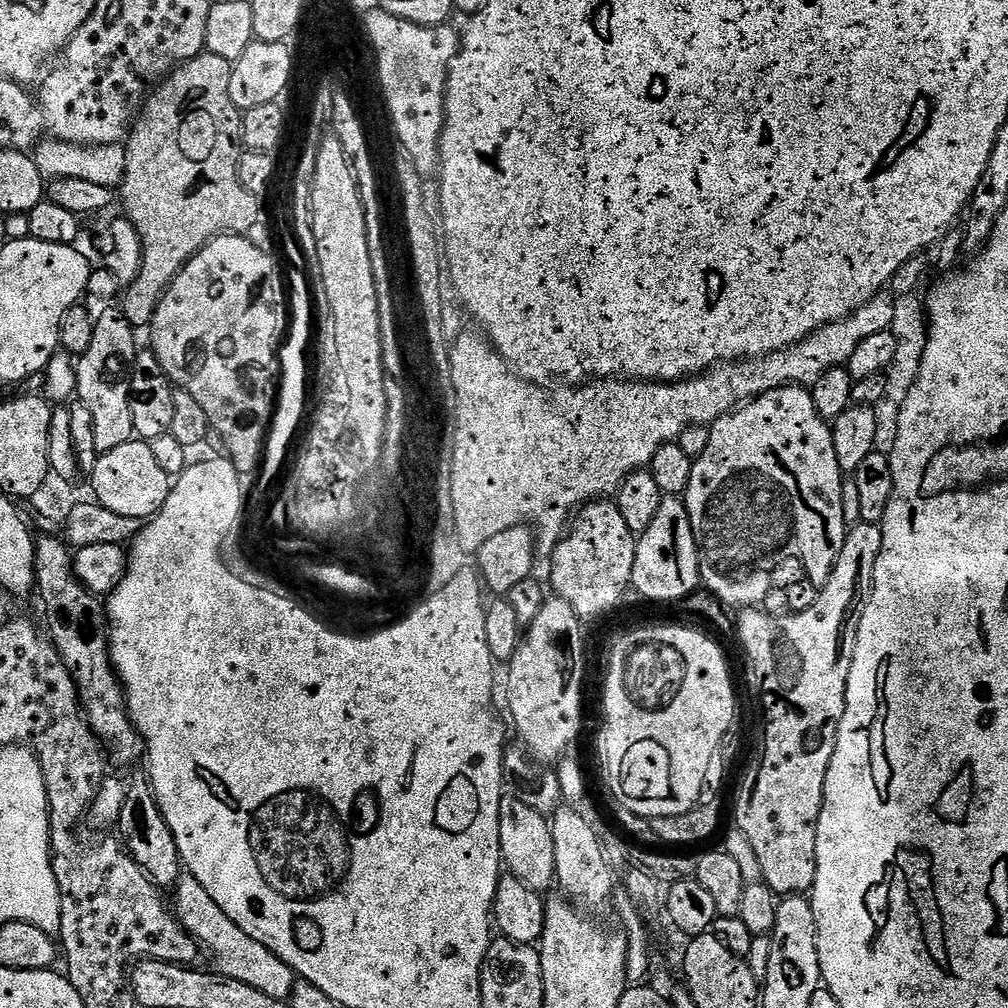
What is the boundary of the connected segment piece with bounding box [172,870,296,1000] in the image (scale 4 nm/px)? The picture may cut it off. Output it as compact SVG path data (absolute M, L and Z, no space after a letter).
M186 870L181 871L174 885L174 915L191 938L207 948L214 954L218 970L228 978L235 978L248 986L260 990L270 998L279 1000L289 999L296 981L296 975L292 968L282 962L280 956L273 954L268 947L262 946L248 934L236 922L227 917L206 888L192 874Z

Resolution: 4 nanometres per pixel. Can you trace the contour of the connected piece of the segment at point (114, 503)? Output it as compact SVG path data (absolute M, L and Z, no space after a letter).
M139 438L127 440L122 446L109 452L99 453L96 464L90 470L92 476L92 492L95 503L102 505L114 514L122 514L122 518L134 518L147 522L157 516L166 506L166 498L172 493L173 477L158 466L154 458L151 443Z

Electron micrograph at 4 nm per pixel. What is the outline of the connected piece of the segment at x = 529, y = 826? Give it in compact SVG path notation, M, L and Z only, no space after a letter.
M505 794L498 806L498 838L500 839L500 858L503 867L514 878L518 878L527 888L541 894L553 887L556 878L554 862L554 840L549 817L543 812L526 806L519 796Z

